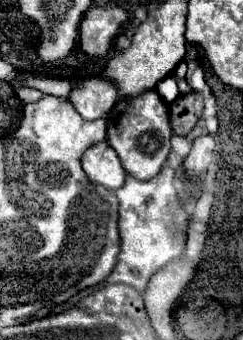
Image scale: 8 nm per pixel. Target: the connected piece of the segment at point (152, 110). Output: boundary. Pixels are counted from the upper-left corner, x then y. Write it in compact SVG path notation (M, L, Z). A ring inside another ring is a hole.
M148 89L136 97L120 99L106 119L106 141L118 153L124 169L128 175L136 179L152 179L162 169L164 161L170 153L170 139L172 139L172 125L170 125L170 111L164 99L158 95L156 89Z

